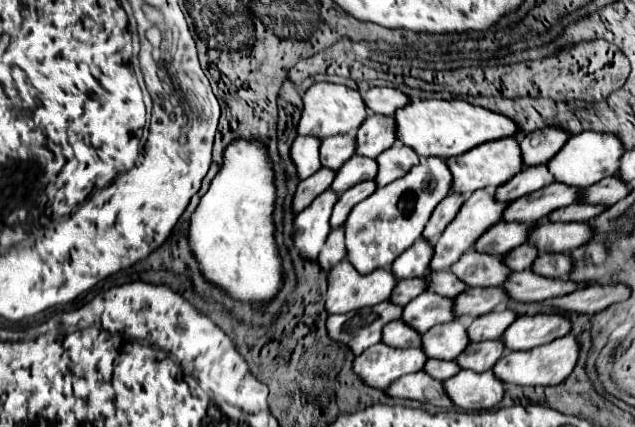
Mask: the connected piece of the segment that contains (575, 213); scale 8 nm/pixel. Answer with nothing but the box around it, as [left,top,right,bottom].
[547,205,605,221]

